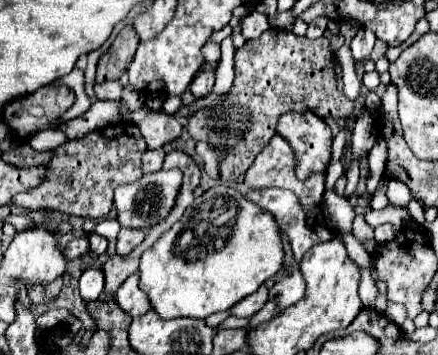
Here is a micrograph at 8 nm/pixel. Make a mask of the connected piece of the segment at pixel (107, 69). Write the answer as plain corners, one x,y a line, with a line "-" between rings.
127,24
119,32
119,36
111,44
111,48
99,60
99,66
97,66
97,82
119,80
121,74
127,70
129,62
133,60
137,46
139,46
139,38
137,38
133,26

